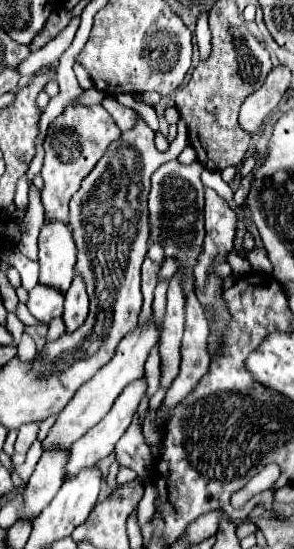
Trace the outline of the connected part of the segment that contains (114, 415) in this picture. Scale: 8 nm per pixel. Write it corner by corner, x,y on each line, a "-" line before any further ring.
144,381
130,383
130,385
120,393
120,397
114,401
114,405
112,405
112,409
106,413
106,417
104,417
98,425
94,425
84,437
80,437
80,439
72,445
72,449
68,451
68,463
66,463
66,467
64,467
64,469
66,469
64,479
70,479
70,477
78,475
82,469
88,469
88,467
98,465
102,459
106,459
108,455
114,453
114,445
116,445
118,439
124,435
124,431
128,429
128,425
130,425
130,421
132,421
132,417
134,417
134,413
136,413
136,409
138,409
138,403
140,403
144,391
146,391
146,383
144,383

